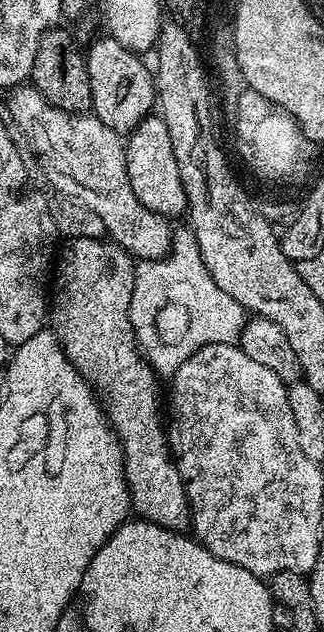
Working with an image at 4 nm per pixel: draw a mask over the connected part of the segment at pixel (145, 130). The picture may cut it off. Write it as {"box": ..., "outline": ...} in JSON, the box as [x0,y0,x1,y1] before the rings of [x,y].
{"box":[126,113,187,220],"outline":[[[152,113],[142,119],[135,130],[126,136],[127,172],[129,185],[133,185],[133,193],[137,201],[145,209],[163,216],[164,219],[174,220],[174,215],[183,215],[187,210],[185,185],[181,185],[181,173],[177,169],[177,157],[173,157],[173,141],[169,141],[169,129],[163,116]]]}

